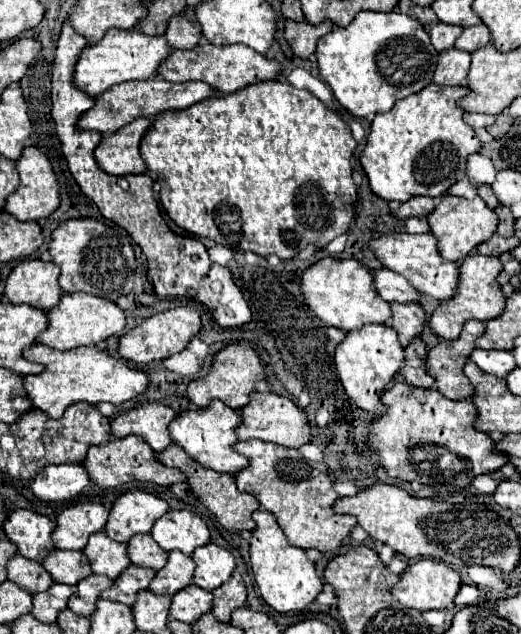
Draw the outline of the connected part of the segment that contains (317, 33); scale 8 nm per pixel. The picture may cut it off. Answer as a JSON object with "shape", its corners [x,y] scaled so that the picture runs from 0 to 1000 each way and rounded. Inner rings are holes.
{"shape":[[[549,33],[545,58],[572,90],[591,93],[607,80],[610,62],[622,58],[626,52],[633,52],[637,43],[641,43],[641,36],[633,36],[633,33],[622,33],[614,39],[599,39],[591,33],[576,33],[576,36],[572,33]]]}

